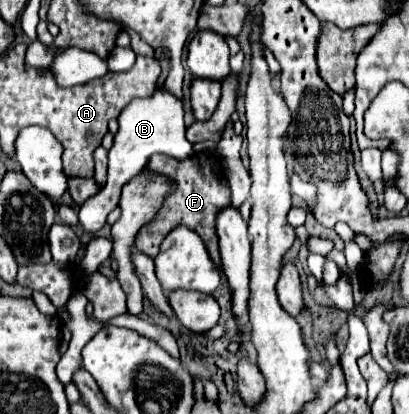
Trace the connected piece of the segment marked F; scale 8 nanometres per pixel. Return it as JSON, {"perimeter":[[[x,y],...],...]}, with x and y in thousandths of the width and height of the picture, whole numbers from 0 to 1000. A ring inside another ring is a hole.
{"perimeter":[[[509,365],[509,370],[479,370],[450,389],[430,389],[411,374],[372,374],[362,399],[357,399],[362,413],[372,418],[386,418],[386,423],[401,423],[411,428],[416,437],[425,437],[425,457],[406,471],[401,481],[401,495],[391,500],[381,529],[372,529],[367,539],[357,539],[337,568],[333,568],[333,582],[328,592],[347,606],[347,611],[362,611],[367,621],[381,621],[381,611],[391,606],[391,587],[401,582],[401,572],[435,543],[455,543],[460,553],[479,558],[489,568],[489,577],[499,582],[518,630],[533,640],[538,659],[543,659],[543,635],[538,635],[538,611],[533,611],[533,572],[528,572],[528,548],[523,548],[523,534],[528,534],[528,514],[565,495],[565,469],[543,466],[543,452],[557,452],[548,437],[533,437],[523,428],[523,418],[538,408],[538,379],[523,370],[523,365]]]}

